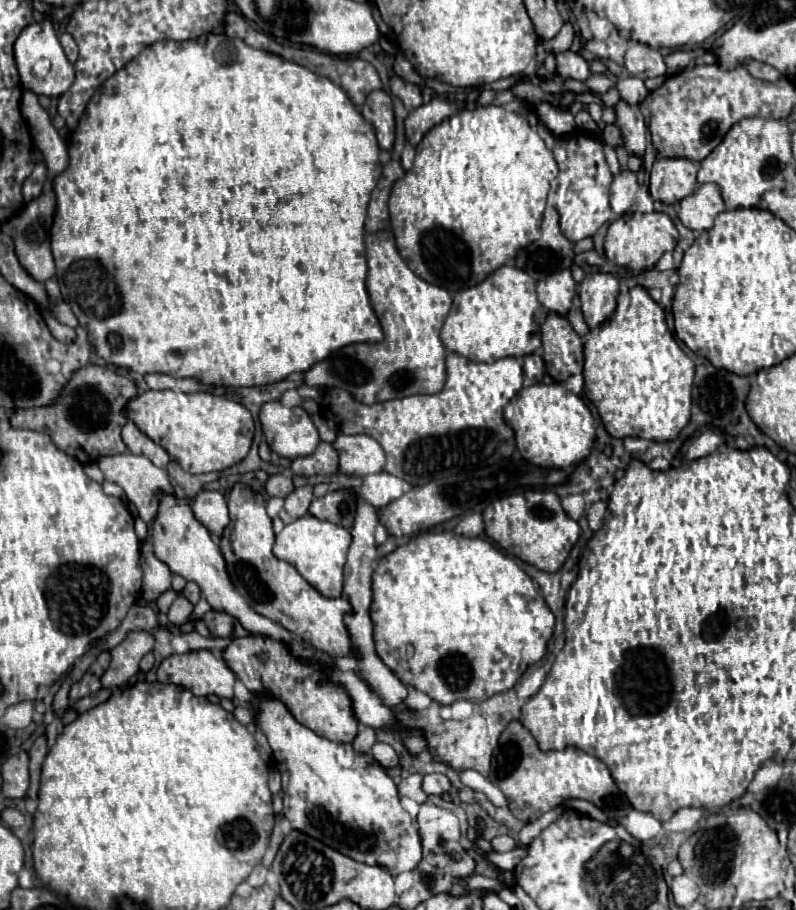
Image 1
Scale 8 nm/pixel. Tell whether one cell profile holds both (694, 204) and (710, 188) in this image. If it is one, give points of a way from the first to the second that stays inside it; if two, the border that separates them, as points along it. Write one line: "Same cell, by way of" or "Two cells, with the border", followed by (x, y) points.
Same cell, by way of (702, 195)

